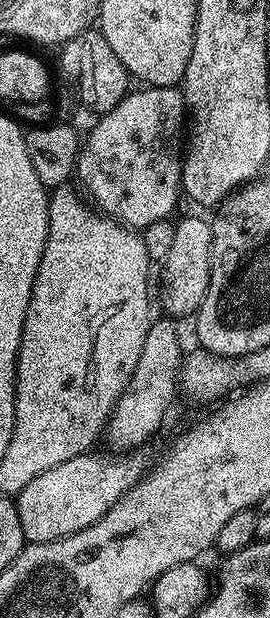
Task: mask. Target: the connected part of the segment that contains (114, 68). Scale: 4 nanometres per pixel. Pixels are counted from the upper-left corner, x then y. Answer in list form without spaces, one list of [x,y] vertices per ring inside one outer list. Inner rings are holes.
[[[90,28],[77,34],[60,47],[61,78],[69,85],[69,90],[89,110],[97,110],[98,115],[107,113],[119,100],[130,93],[131,75],[123,68],[123,60],[115,56],[111,44],[96,29]]]

